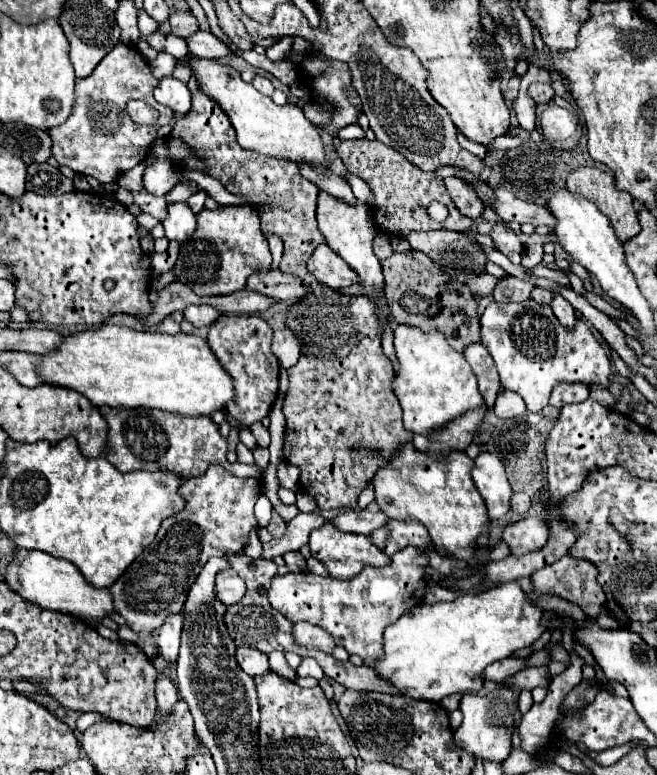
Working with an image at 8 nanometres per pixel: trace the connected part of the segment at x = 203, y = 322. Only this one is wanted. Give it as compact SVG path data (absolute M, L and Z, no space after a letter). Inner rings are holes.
M193 304L183 314L195 328L211 326L211 322L215 322L219 318L219 310L215 310L213 306L195 306Z

